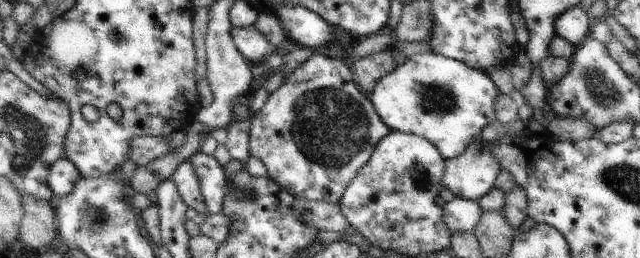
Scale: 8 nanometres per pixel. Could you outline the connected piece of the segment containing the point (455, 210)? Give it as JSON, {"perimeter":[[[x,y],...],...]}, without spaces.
{"perimeter":[[[454,196],[443,207],[443,220],[451,232],[472,232],[479,222],[481,212],[477,200]]]}

